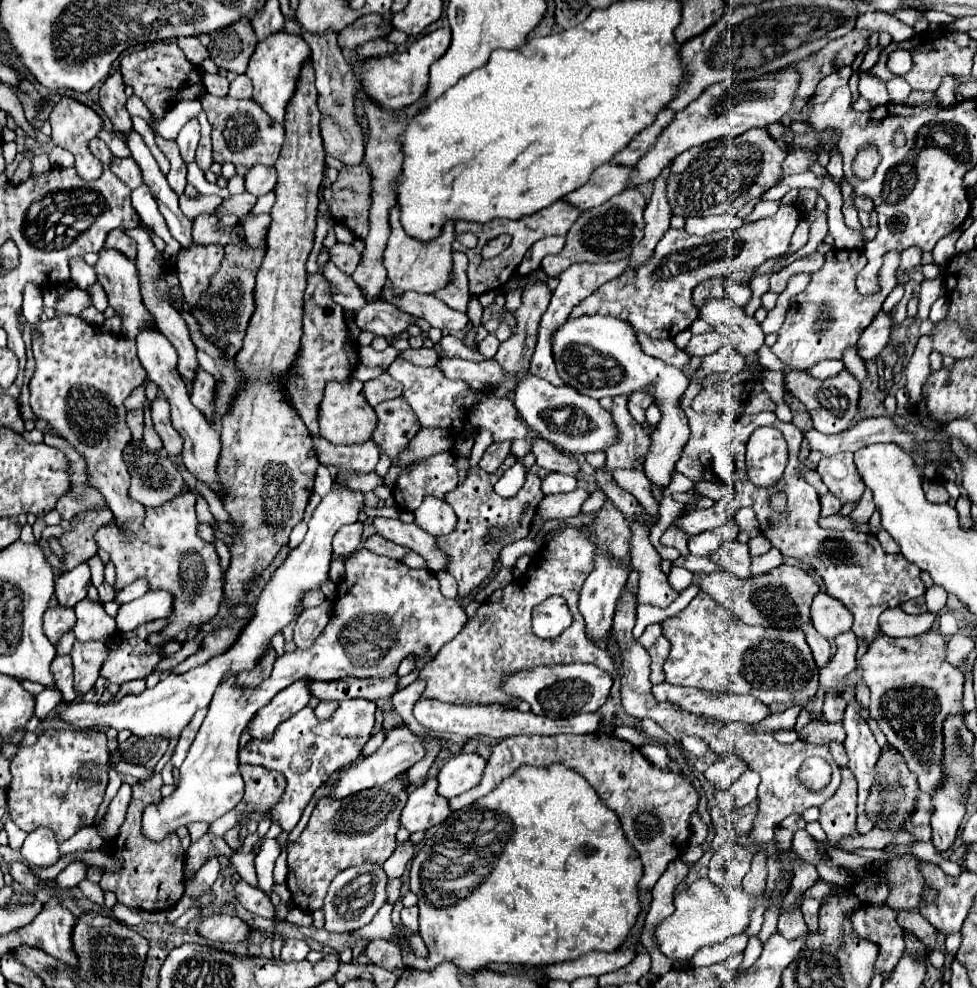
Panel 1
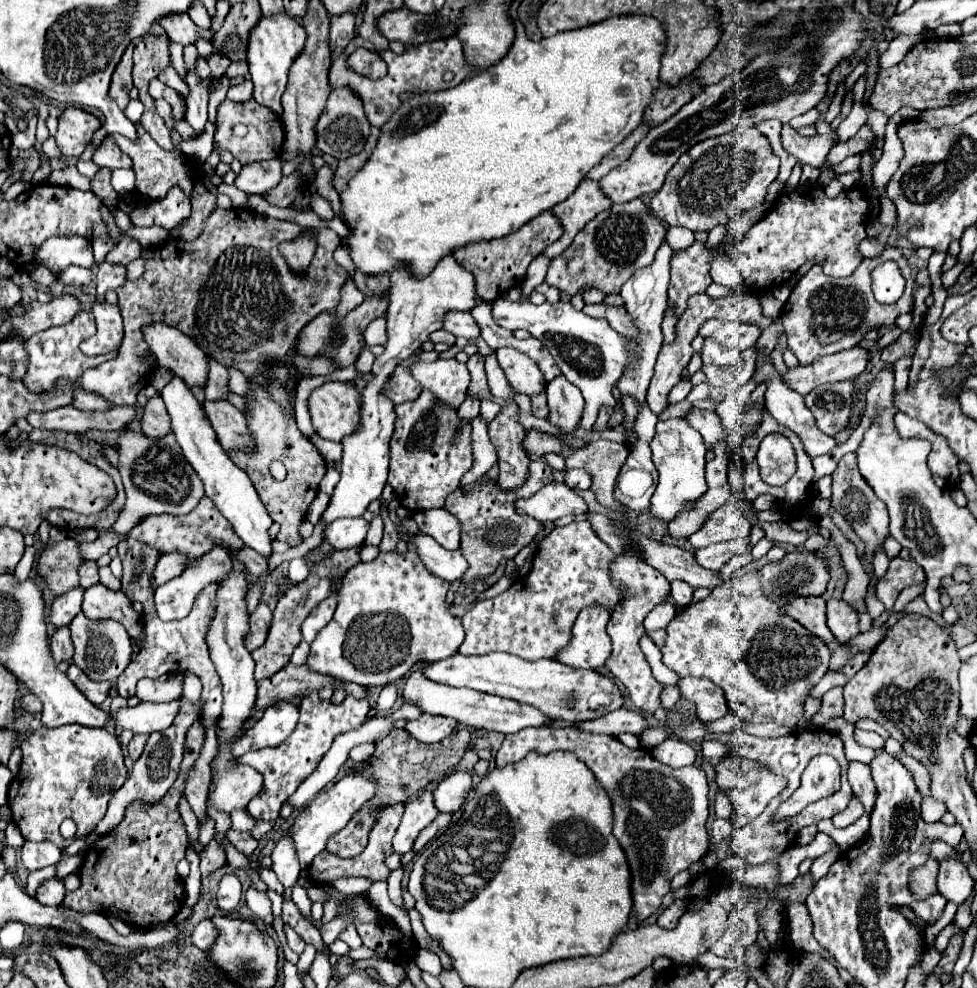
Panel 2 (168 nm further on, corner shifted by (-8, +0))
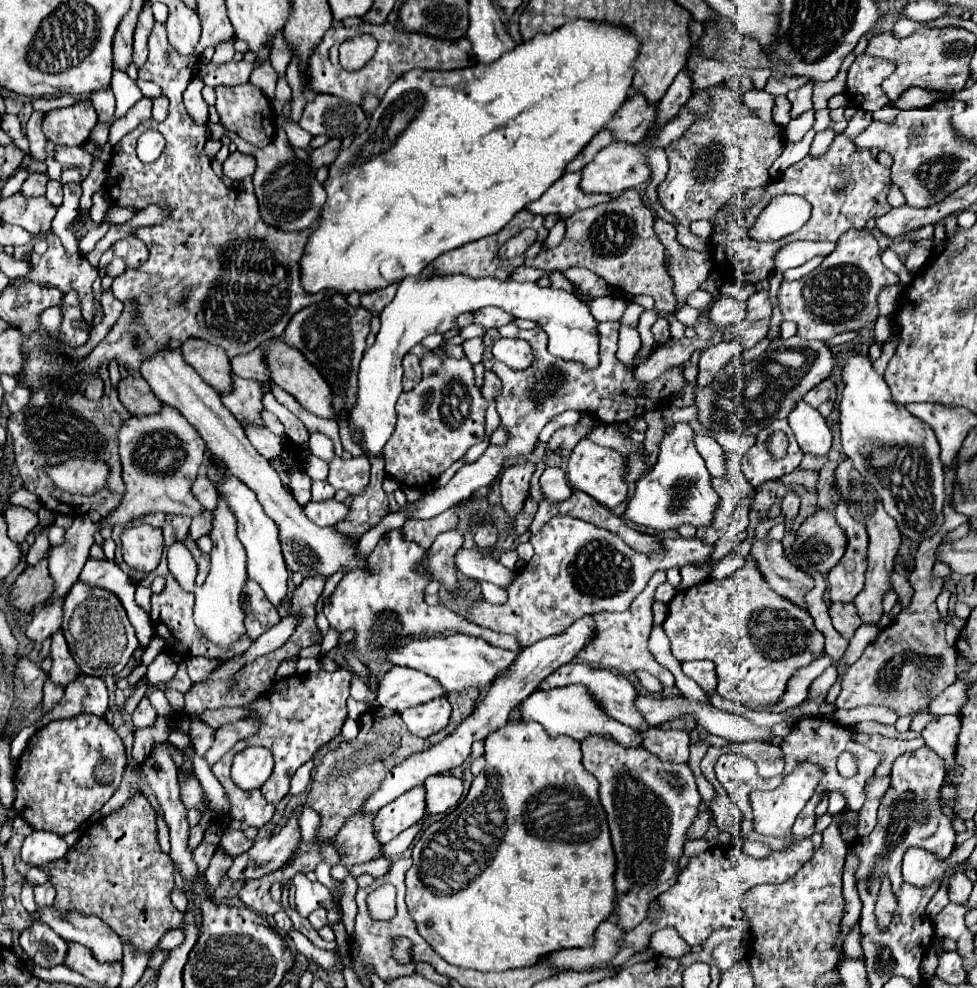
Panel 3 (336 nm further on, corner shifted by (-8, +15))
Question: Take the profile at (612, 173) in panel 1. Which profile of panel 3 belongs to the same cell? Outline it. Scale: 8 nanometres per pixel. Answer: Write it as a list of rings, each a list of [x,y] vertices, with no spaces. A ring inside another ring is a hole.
[[[580,172],[564,174],[558,178],[536,202],[526,204],[524,210],[540,216],[558,214],[558,216],[572,216],[578,210],[596,206],[600,202],[608,202],[608,194],[584,194],[580,192]]]

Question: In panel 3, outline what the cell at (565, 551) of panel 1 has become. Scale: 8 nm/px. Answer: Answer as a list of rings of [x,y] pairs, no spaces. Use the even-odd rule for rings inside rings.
[[[572,516],[552,518],[540,532],[532,534],[530,544],[534,546],[534,556],[518,572],[514,584],[508,586],[508,602],[496,606],[480,600],[470,608],[468,616],[478,626],[516,636],[524,648],[564,632],[586,614],[628,610],[654,572],[704,562],[714,550],[714,546],[706,546],[698,538],[664,538],[660,552],[644,554],[632,550],[620,536]]]

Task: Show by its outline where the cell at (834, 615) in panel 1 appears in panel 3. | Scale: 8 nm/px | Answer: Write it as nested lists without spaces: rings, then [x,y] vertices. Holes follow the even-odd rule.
[[[852,602],[848,604],[832,604],[830,606],[830,618],[834,628],[842,634],[842,638],[850,640],[854,636],[854,632],[858,630],[858,626],[862,624],[856,606]]]

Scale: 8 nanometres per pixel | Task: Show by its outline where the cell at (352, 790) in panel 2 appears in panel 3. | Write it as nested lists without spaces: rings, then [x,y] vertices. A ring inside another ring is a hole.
[[[300,808],[294,810],[292,818],[286,822],[286,826],[280,830],[280,834],[272,836],[272,840],[262,842],[256,840],[254,846],[236,856],[232,860],[232,866],[228,868],[226,876],[232,882],[244,882],[244,880],[252,880],[252,878],[260,878],[264,874],[270,874],[278,868],[282,868],[288,858],[292,858],[292,854],[296,852],[296,848],[302,846],[302,836],[300,836],[300,828],[298,828],[298,816],[300,816]]]

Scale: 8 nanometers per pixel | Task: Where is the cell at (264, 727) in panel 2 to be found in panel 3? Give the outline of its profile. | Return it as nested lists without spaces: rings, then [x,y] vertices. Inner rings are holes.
[[[238,720],[232,724],[224,724],[214,732],[214,744],[210,746],[210,750],[206,752],[206,762],[212,766],[216,764],[238,740],[242,740],[244,736],[250,736],[252,732],[256,732],[260,724],[256,724],[256,720]]]

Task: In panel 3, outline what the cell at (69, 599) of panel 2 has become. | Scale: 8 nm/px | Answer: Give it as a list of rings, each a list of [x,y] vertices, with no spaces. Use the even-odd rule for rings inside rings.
[[[52,604],[52,608],[42,608],[40,614],[36,614],[32,618],[32,622],[28,624],[26,628],[26,638],[32,642],[32,644],[40,644],[44,642],[46,638],[50,638],[54,632],[60,630],[60,624],[62,624],[62,604]]]

